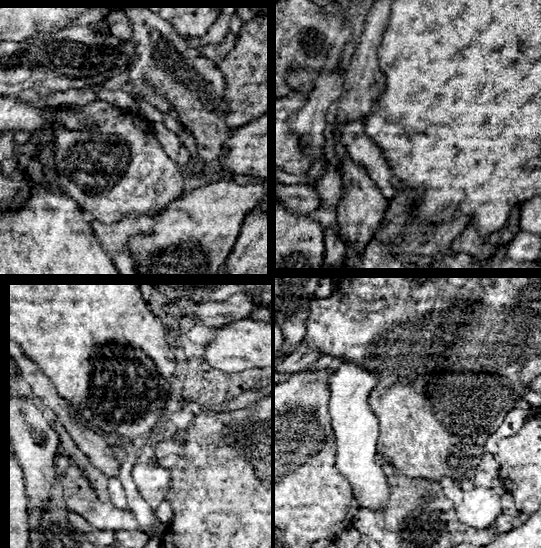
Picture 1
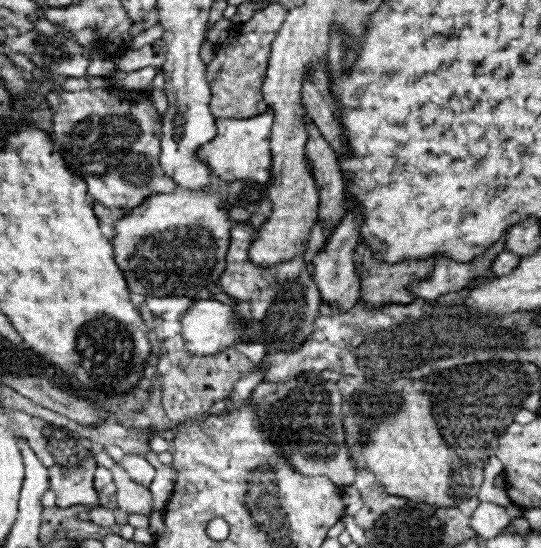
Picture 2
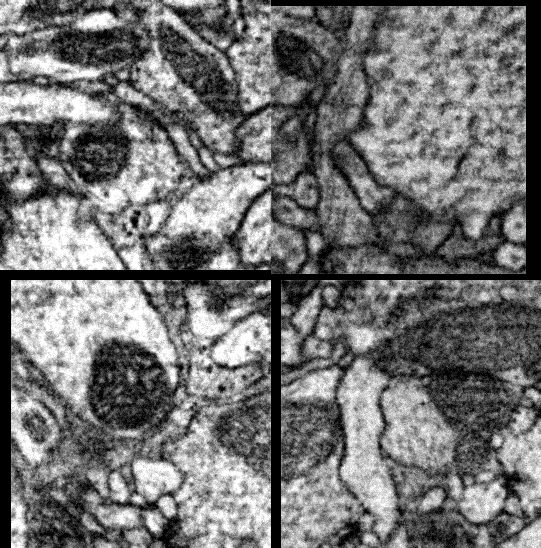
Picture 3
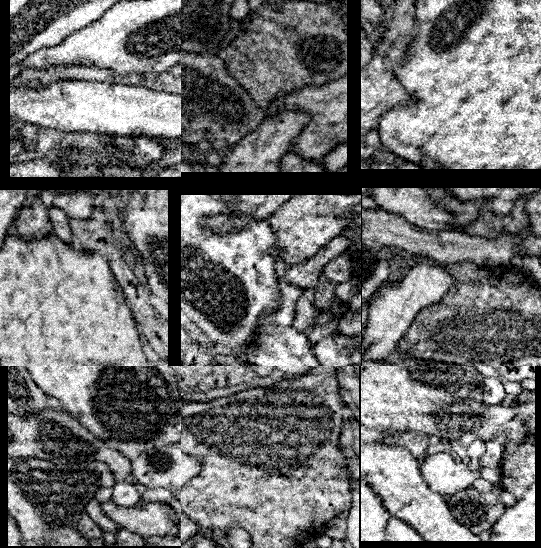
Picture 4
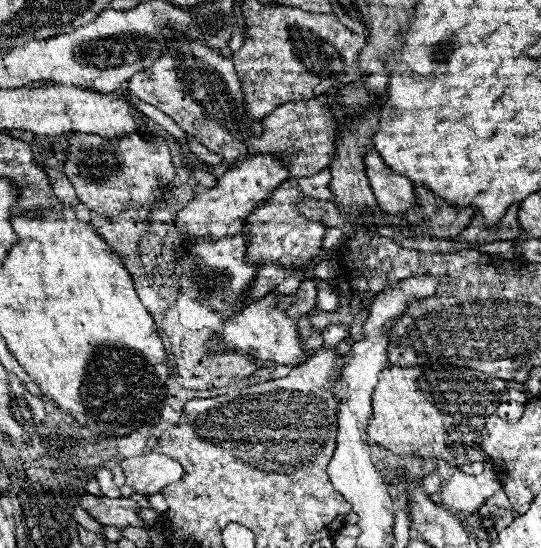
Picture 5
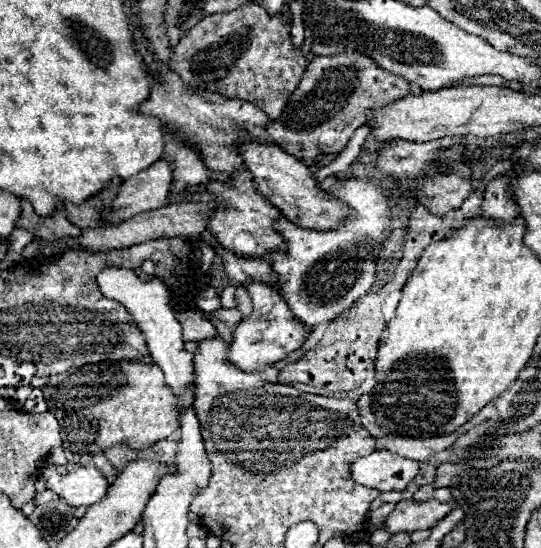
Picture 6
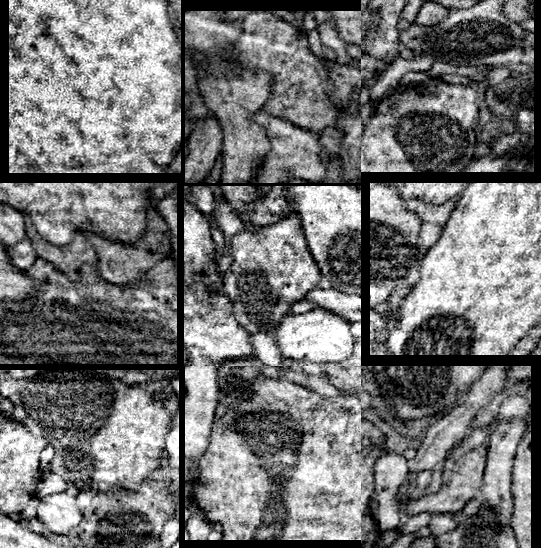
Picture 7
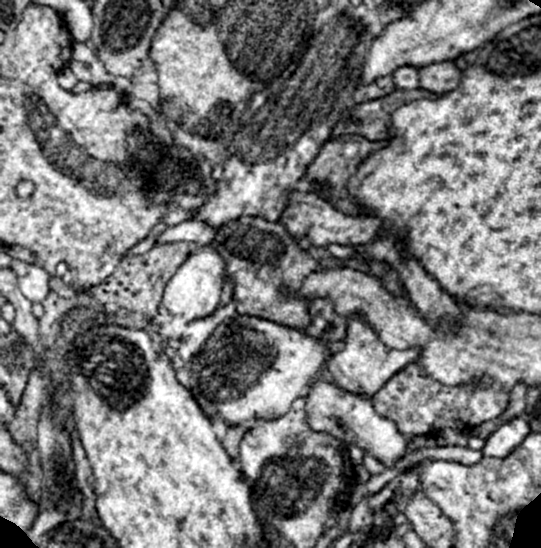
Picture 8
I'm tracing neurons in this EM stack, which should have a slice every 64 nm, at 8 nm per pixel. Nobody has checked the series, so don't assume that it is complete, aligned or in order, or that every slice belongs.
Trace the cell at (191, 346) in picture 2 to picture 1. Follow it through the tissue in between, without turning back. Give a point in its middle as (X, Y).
(236, 347)

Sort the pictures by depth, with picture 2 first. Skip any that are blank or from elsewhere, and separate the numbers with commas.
2, 8, 7, 1, 3, 5, 6, 4

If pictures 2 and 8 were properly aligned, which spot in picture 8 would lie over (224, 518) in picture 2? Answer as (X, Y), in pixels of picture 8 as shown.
(37, 187)

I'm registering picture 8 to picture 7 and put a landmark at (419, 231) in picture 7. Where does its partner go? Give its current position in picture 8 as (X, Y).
(225, 411)

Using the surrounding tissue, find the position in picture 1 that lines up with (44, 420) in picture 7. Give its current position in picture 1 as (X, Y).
(498, 419)

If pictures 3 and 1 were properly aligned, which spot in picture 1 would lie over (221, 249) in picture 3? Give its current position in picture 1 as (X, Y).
(217, 261)

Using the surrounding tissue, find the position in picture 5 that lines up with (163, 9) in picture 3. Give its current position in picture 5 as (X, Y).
(163, 14)

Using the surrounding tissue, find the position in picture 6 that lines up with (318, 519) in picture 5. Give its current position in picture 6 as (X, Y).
(222, 519)

